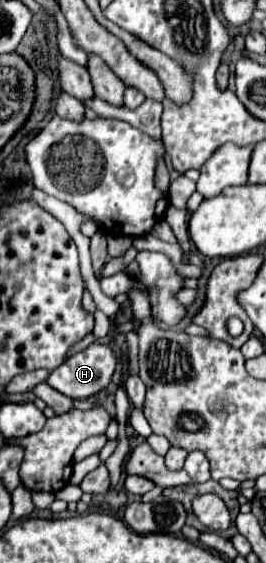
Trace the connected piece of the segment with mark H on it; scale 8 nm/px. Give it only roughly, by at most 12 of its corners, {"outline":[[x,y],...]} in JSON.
{"outline":[[90,345],[46,383],[86,399],[110,383],[114,351]]}

